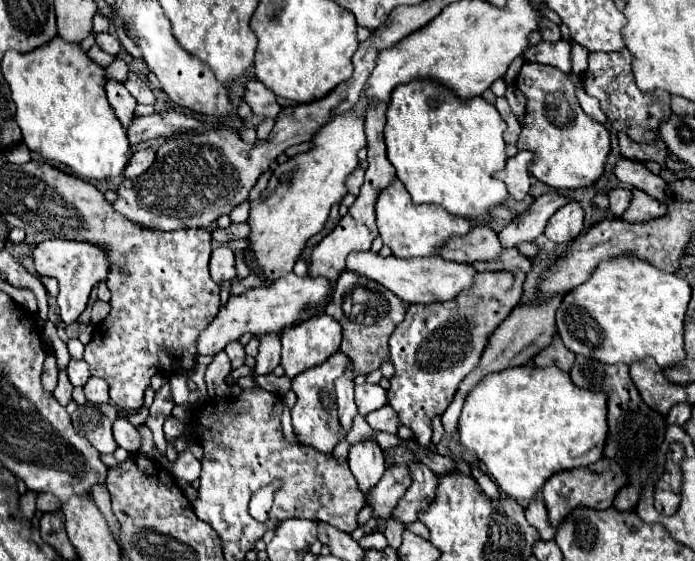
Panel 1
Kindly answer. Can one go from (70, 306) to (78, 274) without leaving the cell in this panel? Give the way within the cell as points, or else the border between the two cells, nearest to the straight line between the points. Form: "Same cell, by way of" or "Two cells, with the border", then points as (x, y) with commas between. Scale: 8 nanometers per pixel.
Same cell, by way of (78, 291)

